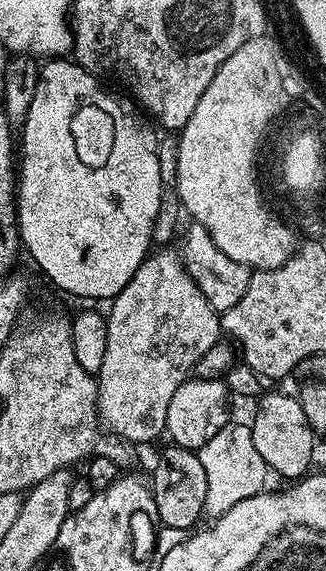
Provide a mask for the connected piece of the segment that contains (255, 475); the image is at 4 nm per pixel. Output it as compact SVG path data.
M227 423L211 441L198 450L199 460L206 475L205 513L213 519L228 512L239 501L260 495L266 488L269 468L257 447L253 444L252 431L248 424Z

